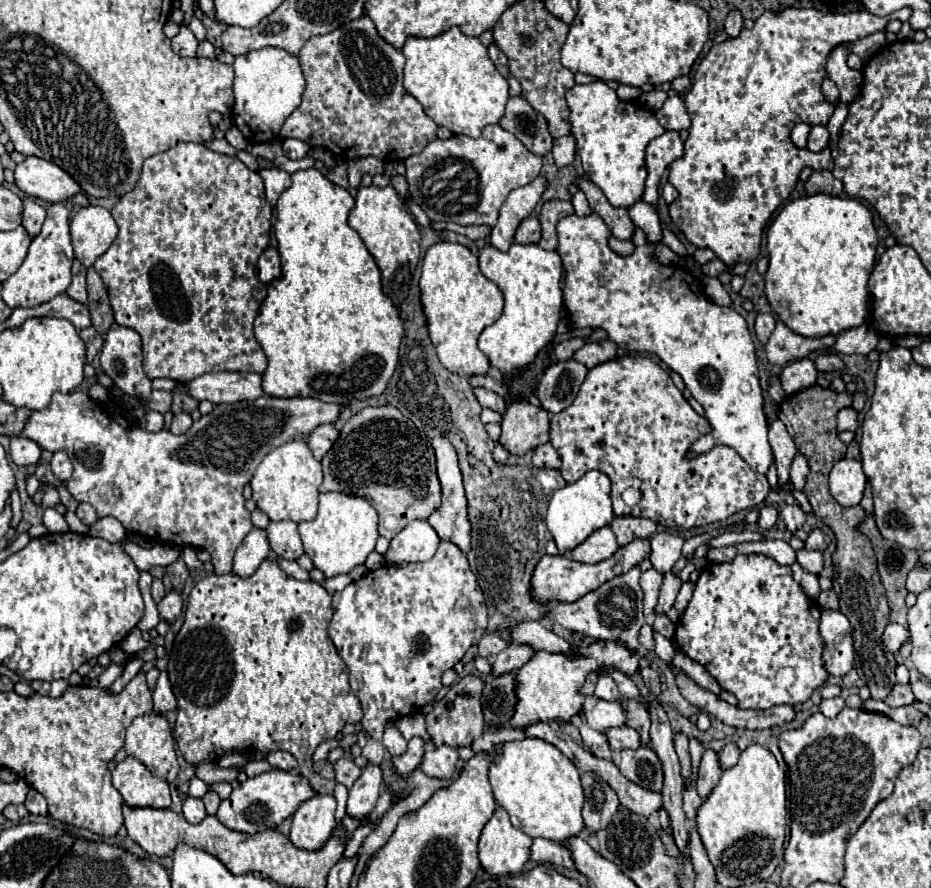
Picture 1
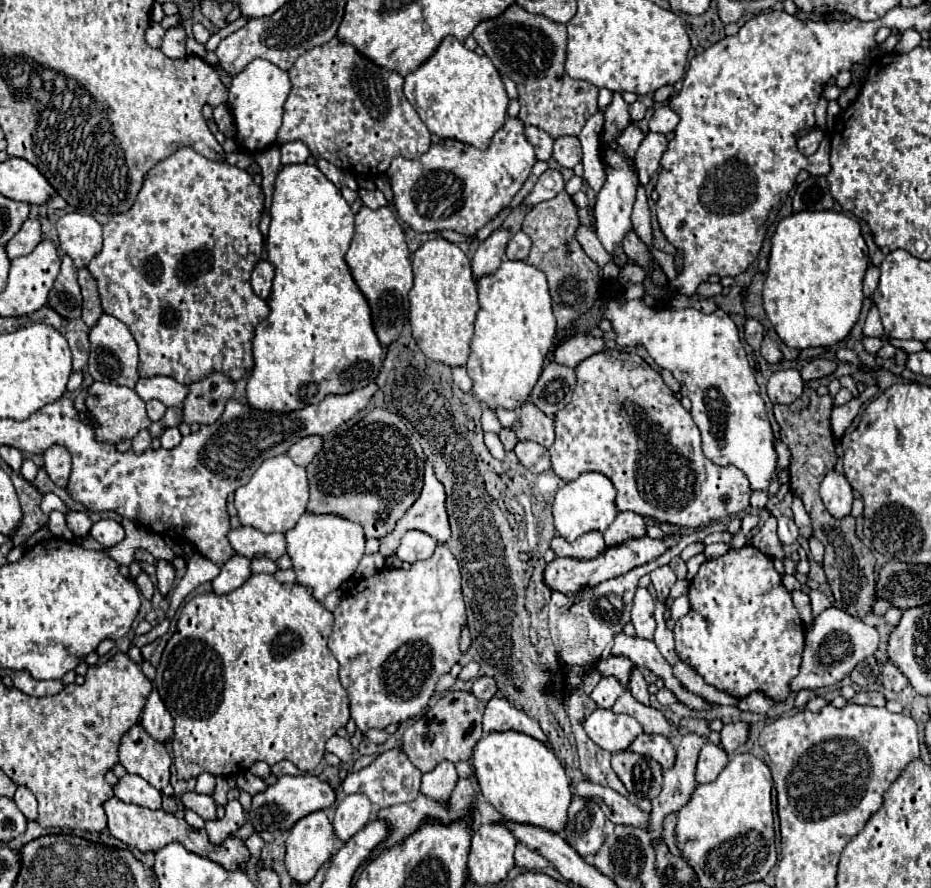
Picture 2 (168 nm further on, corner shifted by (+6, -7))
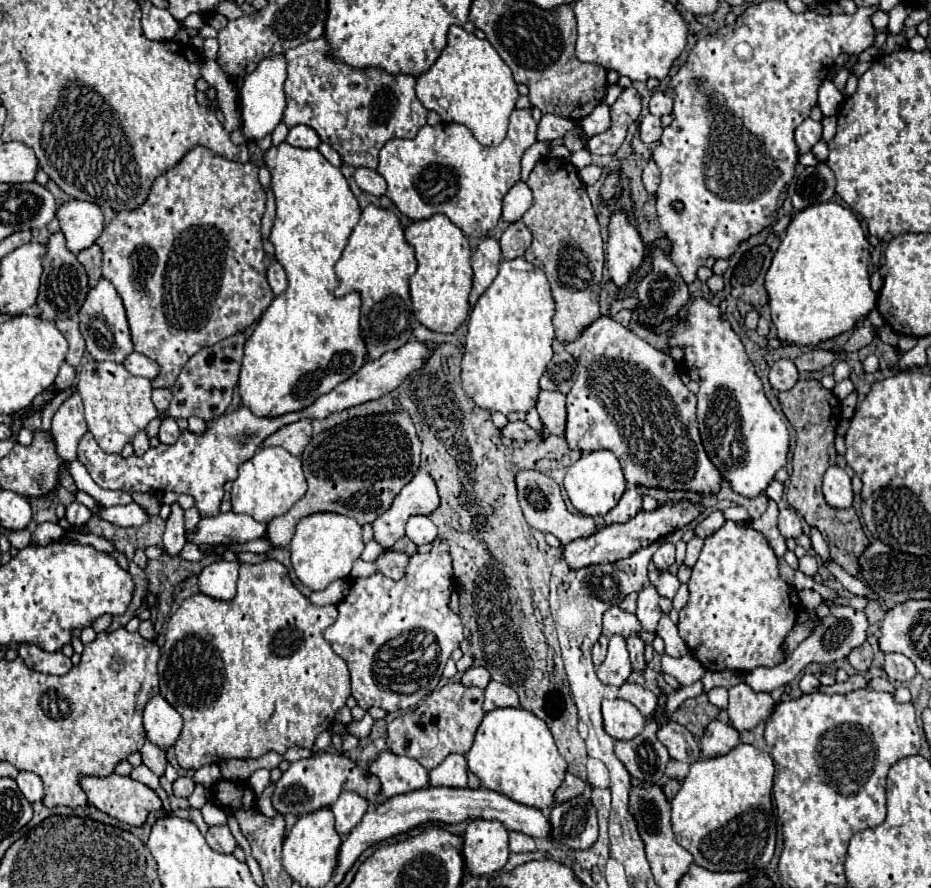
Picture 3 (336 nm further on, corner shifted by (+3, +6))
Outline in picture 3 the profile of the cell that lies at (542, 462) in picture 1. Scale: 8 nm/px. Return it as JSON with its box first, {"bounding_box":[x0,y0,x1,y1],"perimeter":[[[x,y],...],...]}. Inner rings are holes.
{"bounding_box":[504,422,544,442],"perimeter":[[[510,422],[504,428],[504,436],[508,436],[510,440],[526,440],[526,442],[538,442],[544,438],[544,434],[538,434],[526,422]]]}

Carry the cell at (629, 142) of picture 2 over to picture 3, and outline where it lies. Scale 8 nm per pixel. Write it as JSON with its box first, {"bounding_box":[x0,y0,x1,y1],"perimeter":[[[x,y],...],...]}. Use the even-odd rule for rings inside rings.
{"bounding_box":[606,208,644,286],"perimeter":[[[618,208],[608,222],[606,266],[616,286],[624,286],[644,258],[644,244],[638,230],[628,222],[628,210]]]}

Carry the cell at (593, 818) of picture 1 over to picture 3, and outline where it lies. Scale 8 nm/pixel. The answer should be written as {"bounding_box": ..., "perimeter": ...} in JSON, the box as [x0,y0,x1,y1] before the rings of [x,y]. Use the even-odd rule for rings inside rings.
{"bounding_box":[550,792,598,848],"perimeter":[[[588,792],[556,804],[550,812],[550,824],[552,840],[570,848],[590,848],[598,838],[598,814]]]}

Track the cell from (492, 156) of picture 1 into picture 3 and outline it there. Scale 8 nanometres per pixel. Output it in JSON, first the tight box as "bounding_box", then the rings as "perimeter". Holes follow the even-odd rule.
{"bounding_box":[376,110,536,238],"perimeter":[[[514,110],[508,124],[508,134],[498,146],[482,146],[474,134],[462,124],[440,122],[436,126],[422,126],[412,140],[394,138],[384,144],[380,150],[380,164],[376,172],[384,176],[388,190],[386,196],[394,200],[400,212],[412,220],[426,220],[434,214],[444,214],[456,224],[466,236],[484,238],[502,216],[502,198],[506,192],[520,180],[520,162],[524,152],[536,142],[536,122],[530,110]]]}

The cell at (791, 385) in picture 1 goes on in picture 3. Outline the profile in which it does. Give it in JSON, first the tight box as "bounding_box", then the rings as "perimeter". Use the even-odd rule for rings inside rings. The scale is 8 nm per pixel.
{"bounding_box":[770,360,798,390],"perimeter":[[[778,360],[770,368],[770,384],[776,390],[790,390],[798,382],[798,368],[792,360]]]}

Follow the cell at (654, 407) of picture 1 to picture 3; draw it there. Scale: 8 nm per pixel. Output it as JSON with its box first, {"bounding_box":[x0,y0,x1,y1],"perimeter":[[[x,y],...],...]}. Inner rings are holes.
{"bounding_box":[564,316,728,496],"perimeter":[[[600,316],[590,324],[582,336],[564,346],[578,364],[578,378],[568,392],[566,410],[566,444],[570,450],[582,454],[596,450],[610,450],[618,458],[628,486],[646,486],[662,490],[690,490],[702,496],[716,496],[722,486],[728,486],[722,472],[710,462],[702,448],[696,424],[696,394],[692,394],[680,380],[674,360],[638,338],[632,330]]]}

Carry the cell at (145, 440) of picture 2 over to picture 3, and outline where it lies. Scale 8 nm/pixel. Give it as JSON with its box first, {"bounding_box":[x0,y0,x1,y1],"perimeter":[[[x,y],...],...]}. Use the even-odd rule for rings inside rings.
{"bounding_box":[132,430,150,456],"perimeter":[[[140,430],[140,432],[134,436],[134,440],[132,440],[132,446],[134,446],[134,454],[136,454],[136,456],[142,456],[142,454],[148,450],[148,446],[150,446],[148,434],[146,434],[144,430]]]}

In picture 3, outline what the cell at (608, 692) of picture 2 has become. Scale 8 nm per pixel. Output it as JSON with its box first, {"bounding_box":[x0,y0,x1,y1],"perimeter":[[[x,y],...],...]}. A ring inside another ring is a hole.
{"bounding_box":[596,636,632,686],"perimeter":[[[612,636],[608,644],[608,654],[604,662],[596,668],[598,678],[610,686],[622,686],[632,674],[630,658],[626,650],[626,640],[622,636]]]}

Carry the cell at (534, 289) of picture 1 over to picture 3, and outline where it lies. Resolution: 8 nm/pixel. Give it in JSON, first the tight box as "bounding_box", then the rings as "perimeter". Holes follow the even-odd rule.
{"bounding_box":[462,258,554,412],"perimeter":[[[526,258],[502,260],[498,276],[478,298],[468,318],[462,358],[462,388],[490,412],[528,412],[540,392],[538,380],[552,360],[554,298],[544,270]]]}

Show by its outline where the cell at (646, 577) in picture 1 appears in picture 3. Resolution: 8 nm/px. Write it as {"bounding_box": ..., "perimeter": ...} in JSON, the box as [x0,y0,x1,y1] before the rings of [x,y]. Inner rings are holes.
{"bounding_box":[636,586,662,632],"perimeter":[[[646,586],[638,592],[638,610],[636,610],[636,616],[642,624],[644,630],[648,632],[656,632],[656,624],[662,616],[662,610],[658,606],[658,600],[660,600],[660,594],[654,586]]]}

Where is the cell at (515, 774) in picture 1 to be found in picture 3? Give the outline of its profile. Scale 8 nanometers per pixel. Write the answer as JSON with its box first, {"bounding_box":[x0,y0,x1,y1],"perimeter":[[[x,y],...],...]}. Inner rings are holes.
{"bounding_box":[468,708,566,808],"perimeter":[[[496,708],[478,726],[474,744],[468,752],[468,768],[480,778],[482,786],[532,808],[552,808],[554,790],[562,786],[566,760],[560,756],[544,720],[524,708]]]}

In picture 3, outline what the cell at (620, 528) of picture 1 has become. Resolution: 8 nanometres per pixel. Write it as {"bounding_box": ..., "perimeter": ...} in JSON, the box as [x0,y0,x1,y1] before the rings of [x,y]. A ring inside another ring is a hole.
{"bounding_box":[604,488,642,524],"perimeter":[[[628,488],[628,490],[624,492],[624,496],[620,498],[620,502],[616,504],[616,508],[612,508],[612,510],[604,516],[604,522],[606,522],[606,524],[628,522],[628,520],[634,518],[640,510],[642,510],[642,496],[640,496],[634,488]]]}

